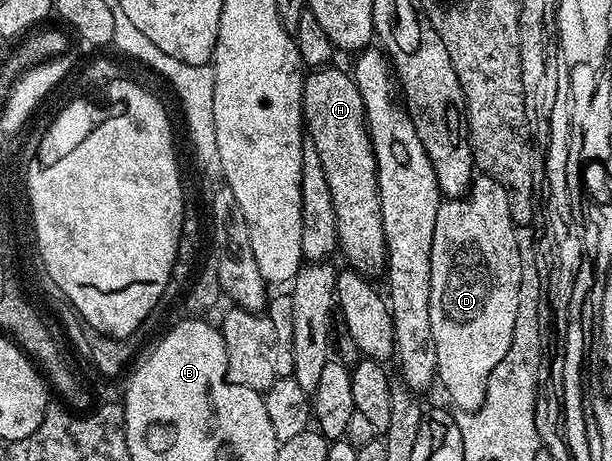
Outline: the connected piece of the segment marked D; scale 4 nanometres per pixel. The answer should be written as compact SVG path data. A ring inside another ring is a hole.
M487 175L474 176L473 184L463 197L442 200L439 215L435 215L435 239L431 239L431 335L435 335L435 355L437 356L436 380L441 381L445 393L458 406L460 412L473 413L483 403L487 395L487 379L491 371L499 363L503 363L503 355L507 355L507 347L511 347L511 335L515 335L515 314L519 312L519 279L521 278L521 243L518 226L511 219L511 207L507 207L507 191L495 183Z

